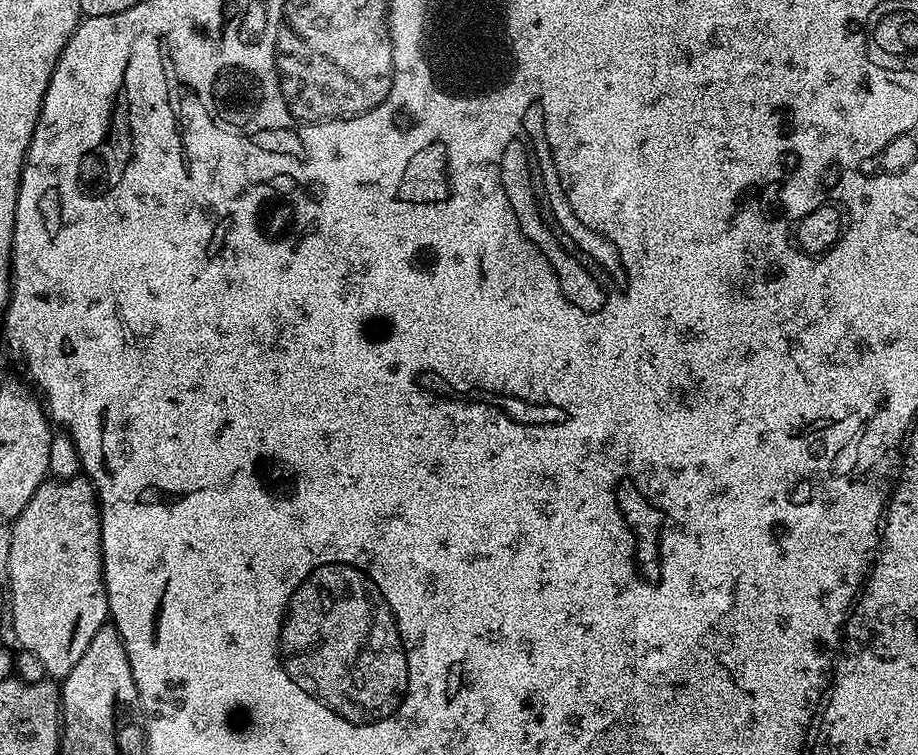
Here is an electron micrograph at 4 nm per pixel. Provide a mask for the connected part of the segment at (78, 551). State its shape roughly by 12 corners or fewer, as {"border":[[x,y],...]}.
{"border":[[45,479],[10,527],[10,632],[66,677],[110,620],[100,501]]}

